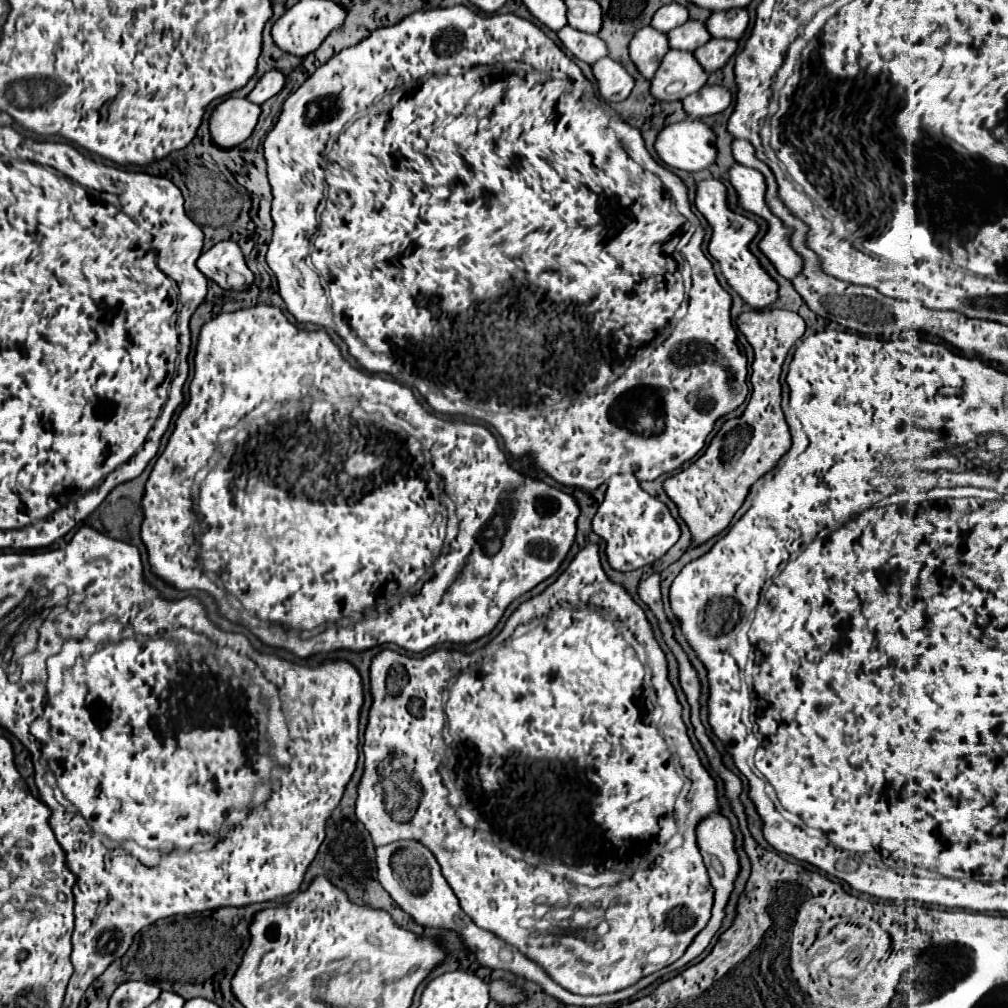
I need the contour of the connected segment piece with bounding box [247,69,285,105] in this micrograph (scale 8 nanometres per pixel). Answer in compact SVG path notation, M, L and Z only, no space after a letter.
M275 69L267 71L267 73L261 75L261 79L257 81L255 89L247 95L247 99L261 105L267 99L271 99L273 95L277 95L283 89L283 85L285 85L285 77L283 77L281 71L275 71Z

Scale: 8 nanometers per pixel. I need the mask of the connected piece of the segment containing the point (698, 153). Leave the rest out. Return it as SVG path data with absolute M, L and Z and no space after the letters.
M699 119L663 127L657 135L655 151L665 165L689 173L711 167L717 155L713 131Z

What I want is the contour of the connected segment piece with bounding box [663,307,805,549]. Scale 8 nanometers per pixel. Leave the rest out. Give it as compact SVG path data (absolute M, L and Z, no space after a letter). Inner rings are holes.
M771 307L765 309L765 311L757 311L757 309L745 311L745 313L741 313L735 319L735 323L737 323L737 329L751 343L753 353L755 353L755 361L753 361L753 393L751 393L751 399L747 403L747 409L743 411L741 417L727 419L721 425L721 429L711 439L707 451L695 463L691 463L689 467L685 467L681 473L665 479L665 483L663 483L663 491L677 505L681 519L689 527L689 533L691 533L691 545L689 545L689 549L703 545L705 541L709 541L711 537L715 537L723 529L727 529L727 525L731 523L733 515L741 509L741 505L743 505L743 501L745 501L751 485L759 477L763 477L765 473L769 473L777 465L777 461L791 449L789 427L787 427L783 411L781 411L781 383L779 383L779 377L781 377L781 367L783 367L783 361L785 361L789 349L805 333L805 323L793 311L771 309Z

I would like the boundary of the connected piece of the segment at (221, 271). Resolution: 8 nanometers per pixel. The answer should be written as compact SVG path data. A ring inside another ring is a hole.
M219 241L197 259L199 271L227 291L245 291L253 283L243 253L235 241Z

